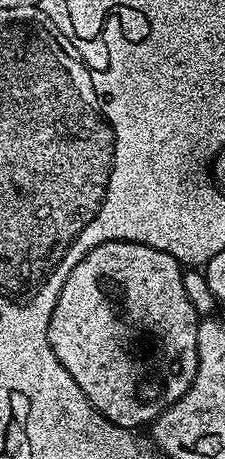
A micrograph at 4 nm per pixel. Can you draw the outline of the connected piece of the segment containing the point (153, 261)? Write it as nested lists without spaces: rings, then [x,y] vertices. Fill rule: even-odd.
[[[107,241],[91,249],[66,275],[50,315],[48,342],[58,355],[58,363],[70,371],[70,379],[82,387],[89,403],[116,425],[136,431],[139,425],[151,426],[192,386],[198,367],[200,322],[190,299],[186,299],[180,262],[149,245]]]

